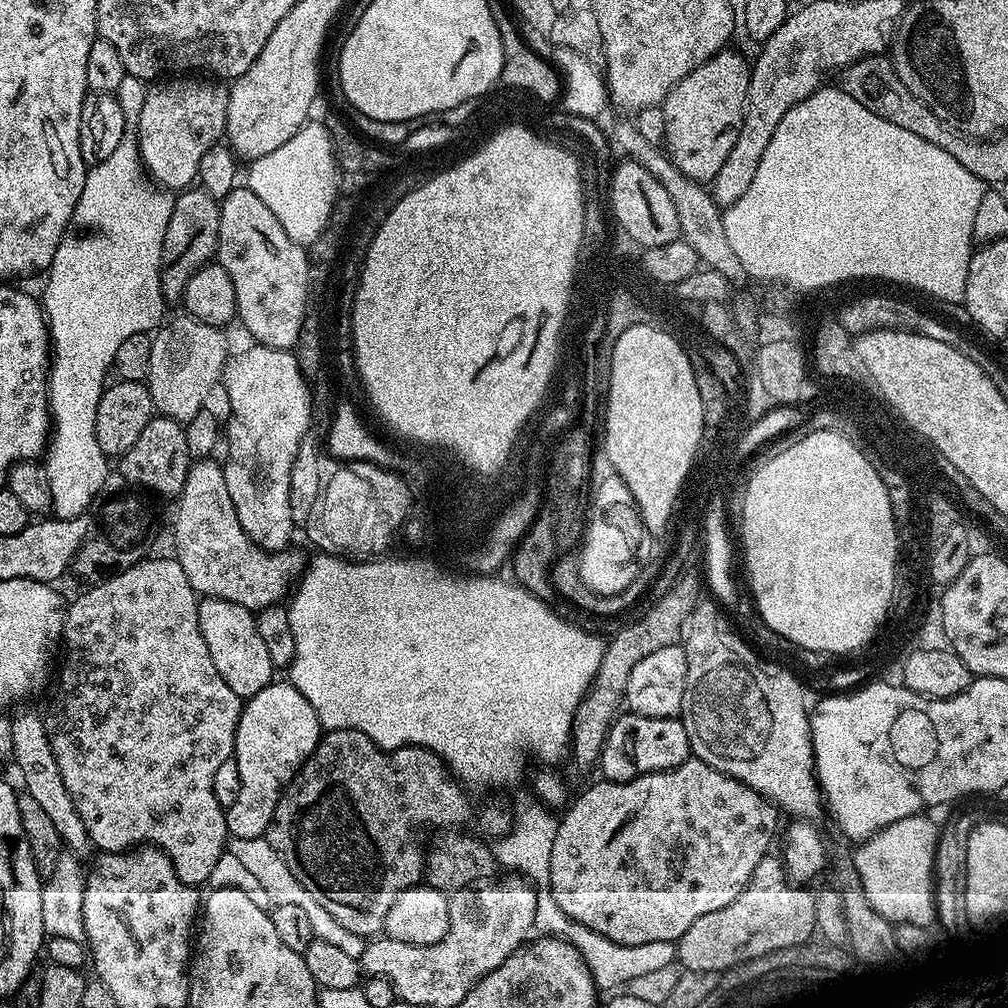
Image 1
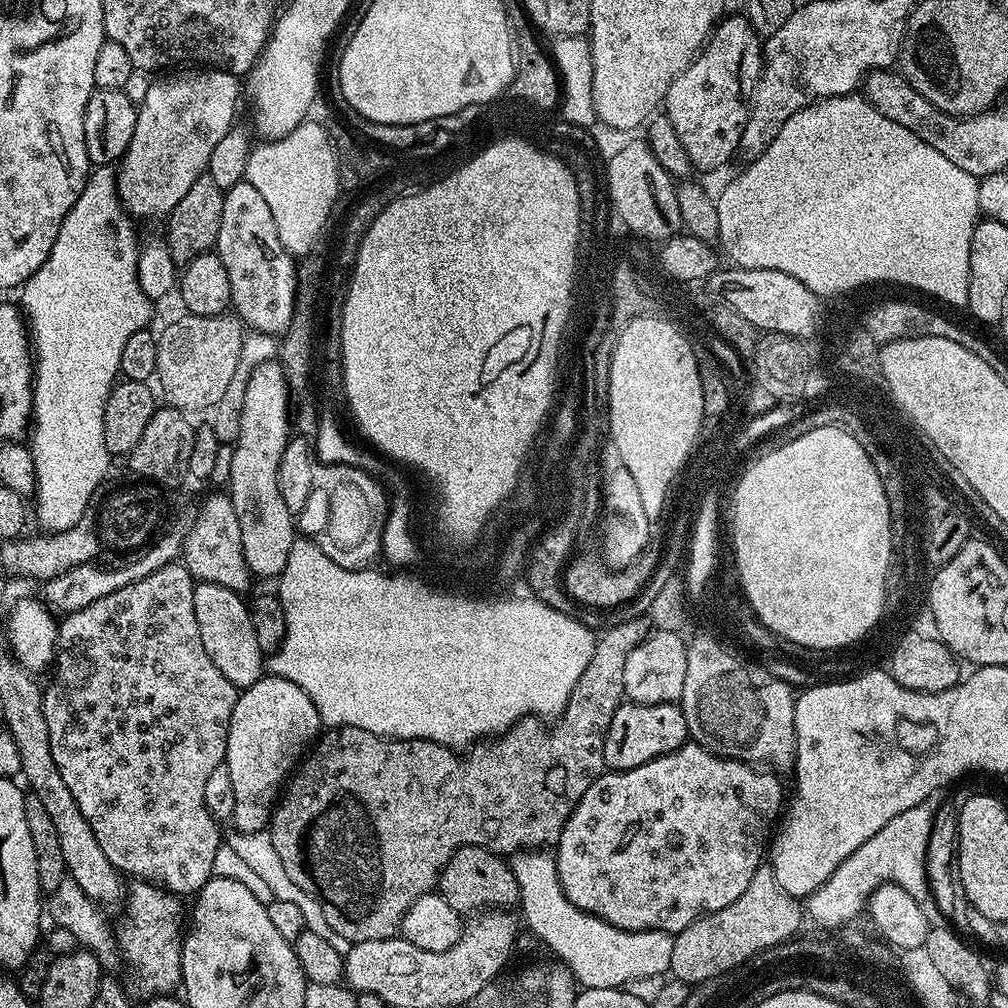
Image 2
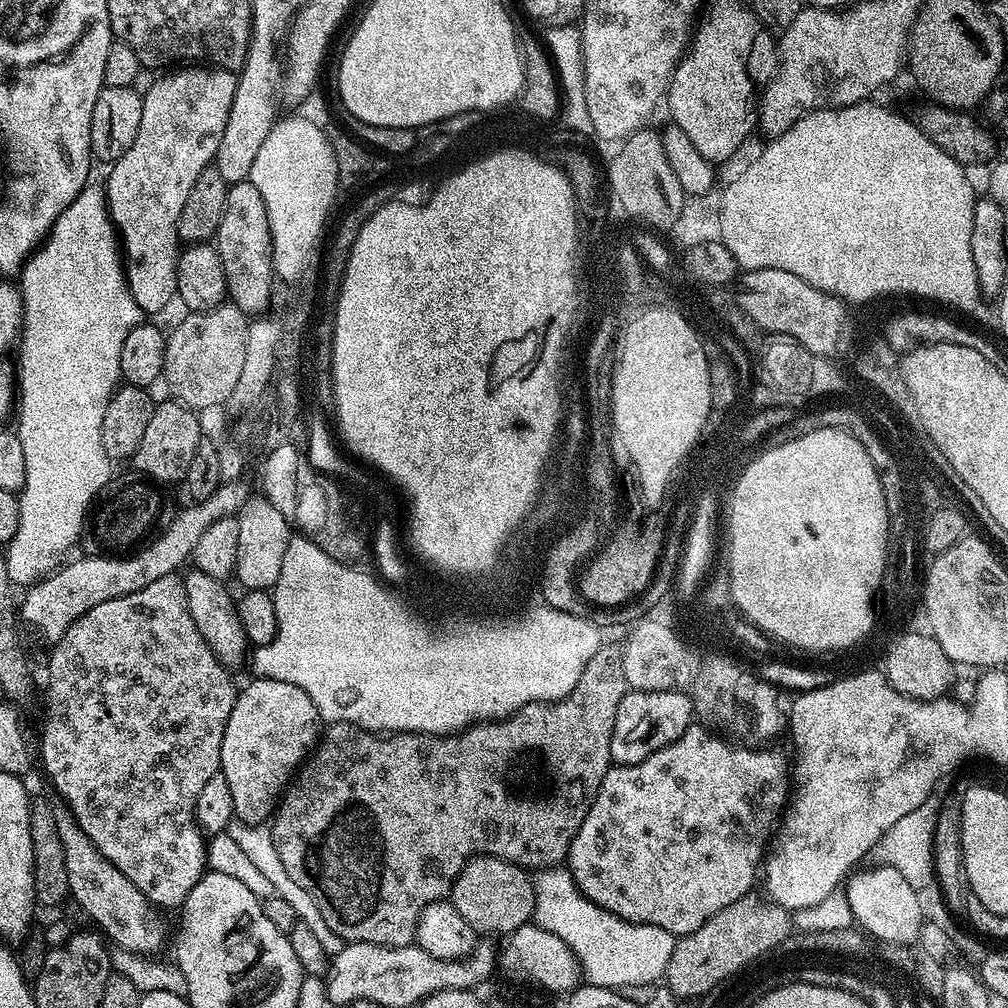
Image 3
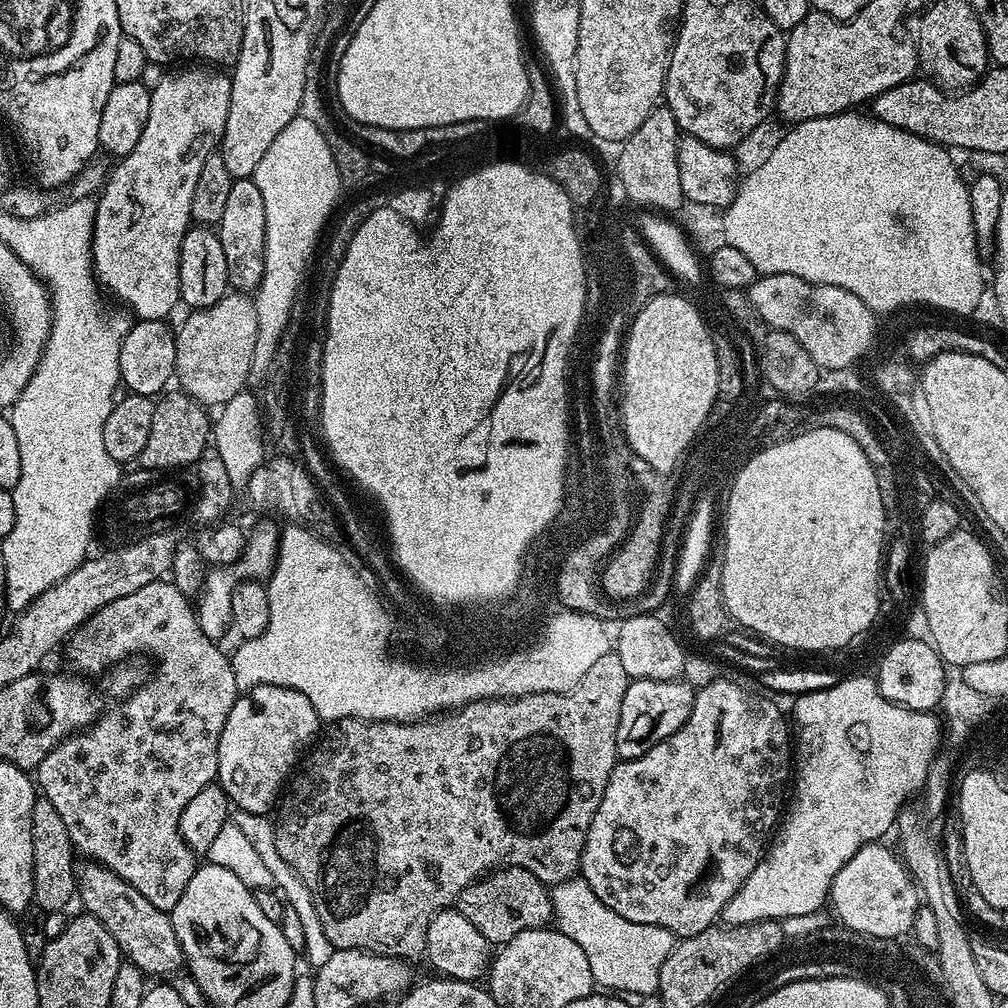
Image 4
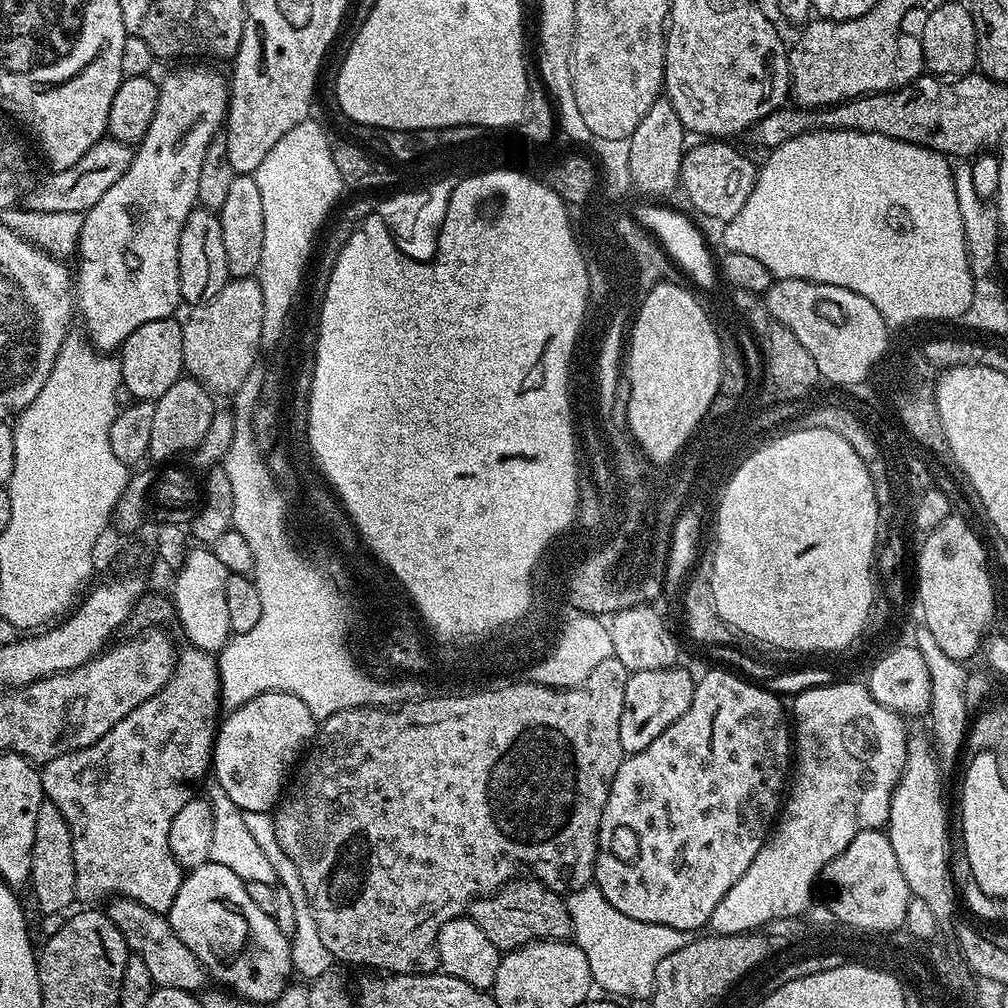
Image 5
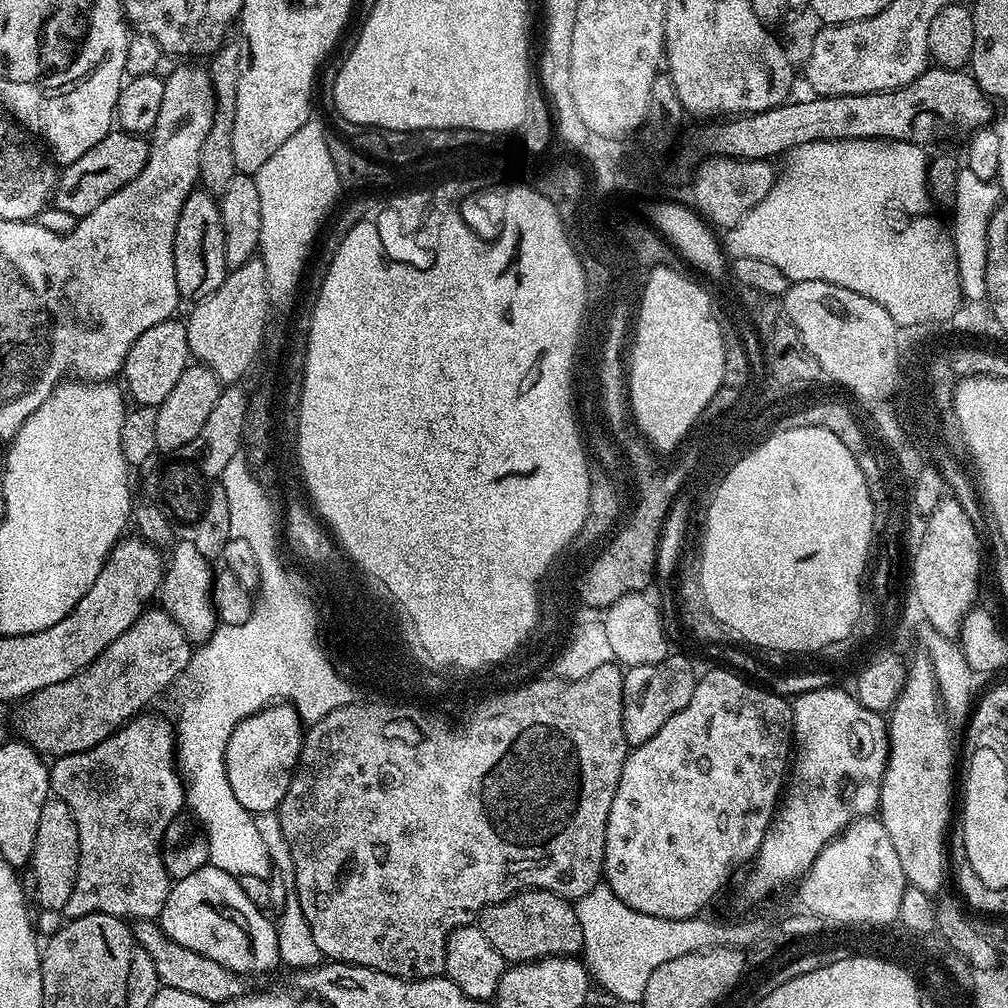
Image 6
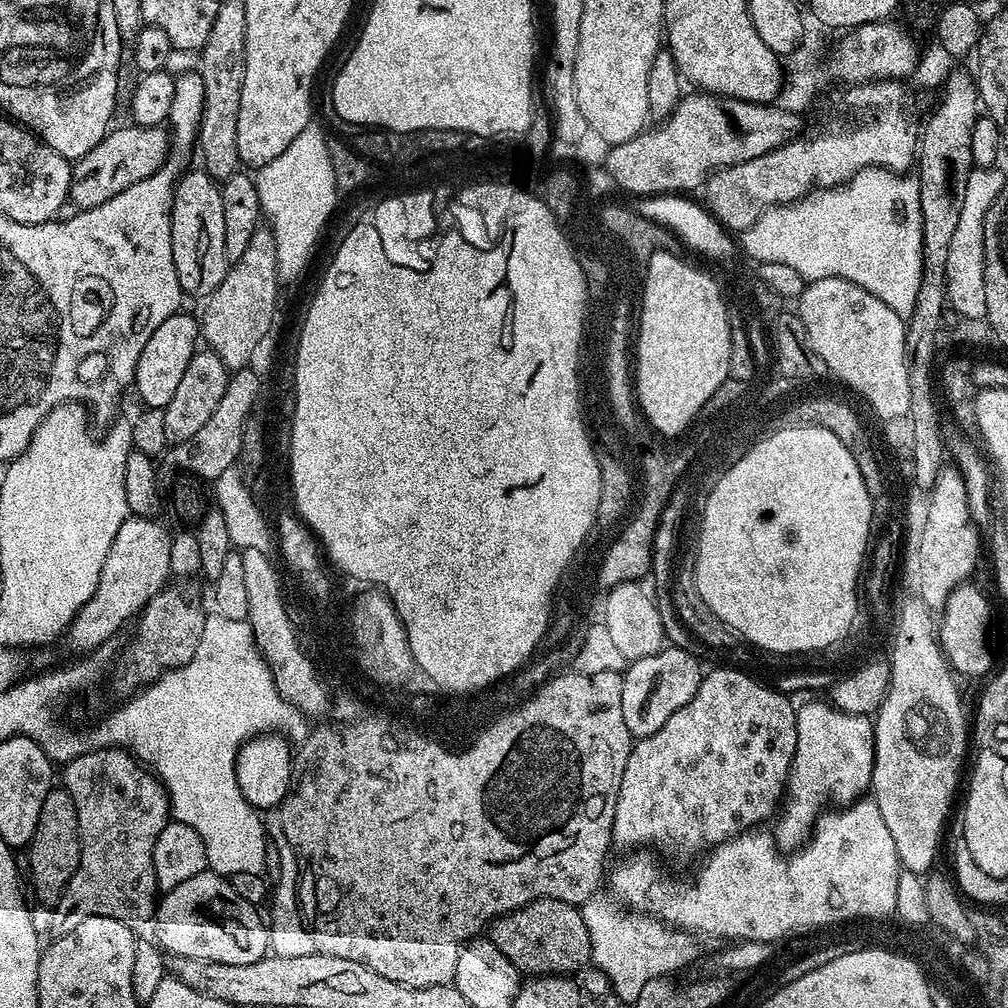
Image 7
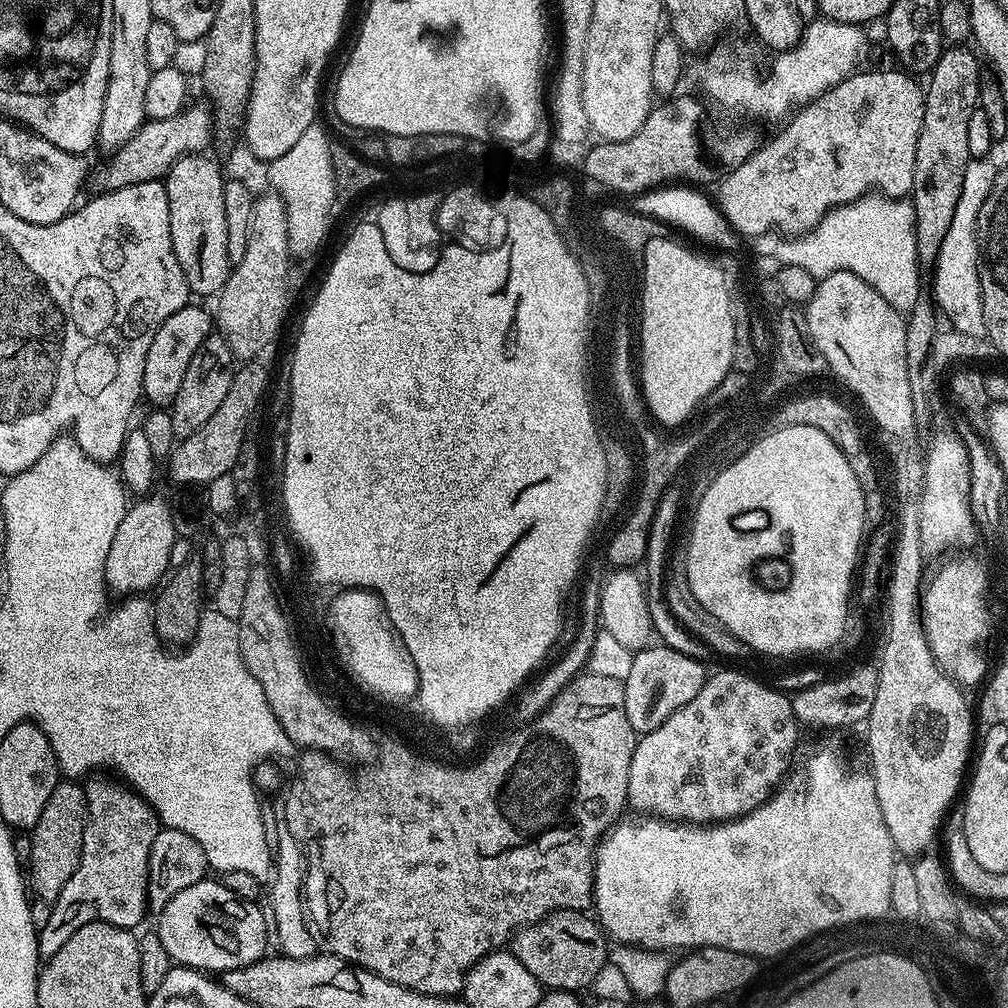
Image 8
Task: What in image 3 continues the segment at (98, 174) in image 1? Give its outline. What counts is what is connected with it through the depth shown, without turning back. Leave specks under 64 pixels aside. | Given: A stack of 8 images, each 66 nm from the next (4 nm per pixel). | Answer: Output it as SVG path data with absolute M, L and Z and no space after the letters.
M85 186L70 202L70 206L54 222L52 231L48 233L48 239L28 257L22 271L18 276L18 287L24 297L24 307L26 309L26 327L22 332L22 345L24 353L20 356L20 384L18 380L18 412L20 408L20 425L15 425L14 431L22 442L22 454L26 454L26 482L20 489L20 525L18 534L6 546L8 557L8 573L13 585L31 586L38 580L43 580L49 572L53 571L61 563L60 555L68 552L76 544L76 539L80 536L80 531L84 528L84 515L89 515L94 501L104 491L108 481L113 479L114 462L106 454L102 446L102 418L106 414L108 399L116 391L121 383L120 359L122 358L122 342L126 342L126 334L134 330L145 319L146 314L138 306L134 294L128 288L128 277L125 265L122 263L122 245L118 239L118 233L112 224L112 218L108 215L108 201L103 187L92 188Z

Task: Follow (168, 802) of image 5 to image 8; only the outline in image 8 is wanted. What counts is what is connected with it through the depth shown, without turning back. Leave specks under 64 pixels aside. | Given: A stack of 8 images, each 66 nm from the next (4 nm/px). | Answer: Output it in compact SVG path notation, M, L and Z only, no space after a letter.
M96 774L83 785L86 794L86 806L88 807L88 825L84 828L82 838L82 854L78 862L78 870L62 886L62 894L51 901L52 913L46 926L38 929L38 943L41 957L47 958L58 954L62 946L66 946L66 938L74 934L87 924L102 922L113 924L119 928L136 930L143 922L144 916L149 915L148 910L148 863L150 862L150 846L154 846L154 838L160 833L162 827L156 811L145 800L133 792L127 784L119 779L107 780L107 775Z

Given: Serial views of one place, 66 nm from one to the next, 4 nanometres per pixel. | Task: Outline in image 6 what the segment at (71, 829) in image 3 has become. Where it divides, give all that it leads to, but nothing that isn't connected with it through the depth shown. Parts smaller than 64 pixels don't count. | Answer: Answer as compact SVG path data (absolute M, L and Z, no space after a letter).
M137 920L131 925L135 943L150 954L154 966L158 969L158 978L165 988L182 990L186 994L194 994L194 998L206 998L214 1006L222 1006L225 1001L243 996L246 992L245 977L234 970L214 962L214 958L206 958L167 936L156 920Z

